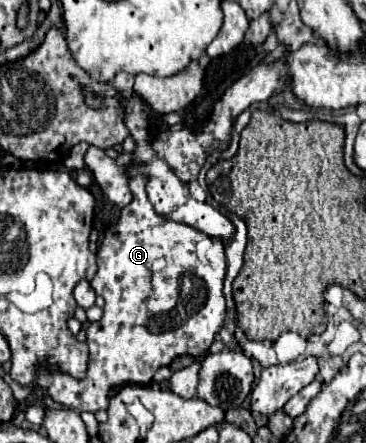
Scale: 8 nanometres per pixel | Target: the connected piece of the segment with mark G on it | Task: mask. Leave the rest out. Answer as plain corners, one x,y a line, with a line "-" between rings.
138,175
130,179
132,203
120,211
118,223
104,233
102,245
96,253
98,257
98,273
90,281
94,291
106,299
104,315
100,321
94,321
86,329
86,343
88,343
88,367
84,379
72,379
68,373
56,371
54,365
42,363
36,371
36,383
60,405
74,409
74,411
90,411
96,413
98,409
108,409
110,391
116,391
122,385
136,383
148,385
154,373
162,365
170,365
180,355
200,355
208,351
216,333
224,325
226,317
226,299
222,293
222,281
226,275
226,255
222,239
208,237
206,233
166,221
164,217
156,215
152,209
144,187
148,177

